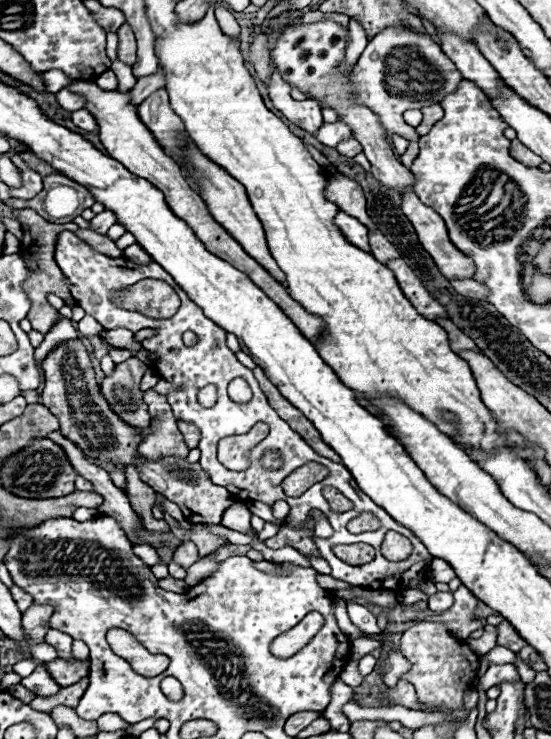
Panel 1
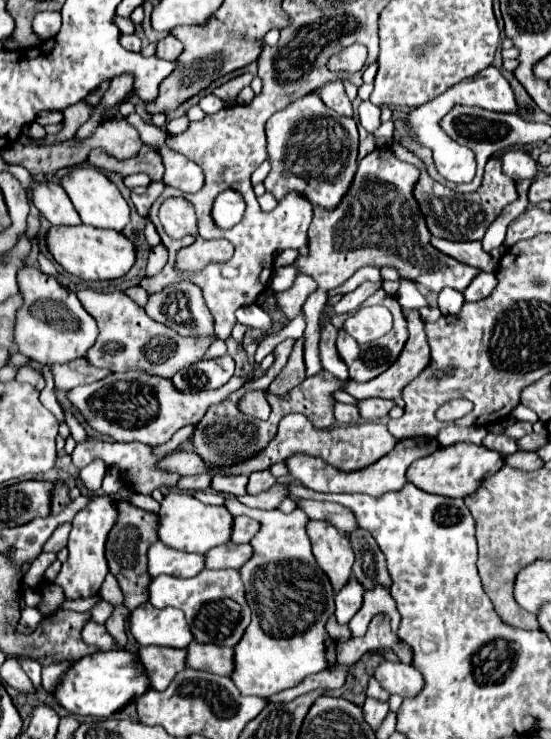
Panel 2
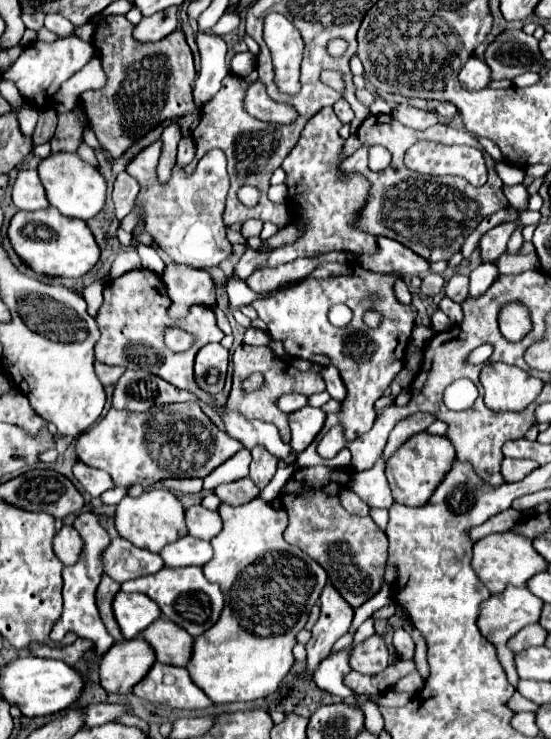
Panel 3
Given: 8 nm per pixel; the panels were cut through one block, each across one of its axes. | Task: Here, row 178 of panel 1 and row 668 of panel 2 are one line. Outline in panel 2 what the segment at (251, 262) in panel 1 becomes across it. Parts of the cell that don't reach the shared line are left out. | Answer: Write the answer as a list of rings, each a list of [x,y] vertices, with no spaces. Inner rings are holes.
[[[144,646],[140,648],[140,660],[150,676],[150,684],[154,690],[166,690],[172,678],[186,668],[186,650],[178,648],[160,648],[160,646]]]

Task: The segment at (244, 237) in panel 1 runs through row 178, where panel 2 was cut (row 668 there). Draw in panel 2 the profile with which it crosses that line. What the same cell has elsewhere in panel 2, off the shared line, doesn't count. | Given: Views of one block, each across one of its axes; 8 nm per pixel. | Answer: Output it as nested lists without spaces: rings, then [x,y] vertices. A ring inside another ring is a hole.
[[[192,642],[188,646],[188,666],[218,676],[230,676],[234,670],[234,648]]]

